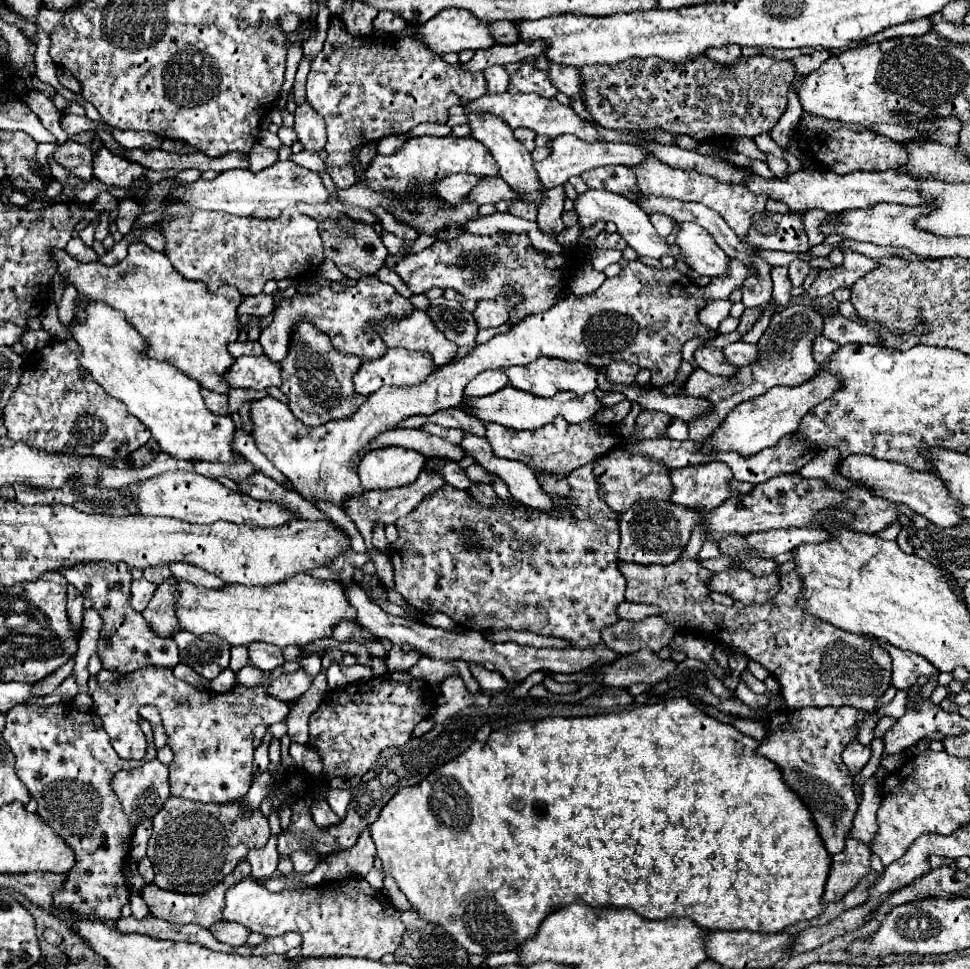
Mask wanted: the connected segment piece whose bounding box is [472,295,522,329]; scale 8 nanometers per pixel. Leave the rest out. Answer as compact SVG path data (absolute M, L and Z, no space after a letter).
M512 295L512 299L496 299L496 301L478 301L474 309L474 319L478 329L498 327L504 325L510 319L510 311L514 305L518 305L522 299L518 295Z

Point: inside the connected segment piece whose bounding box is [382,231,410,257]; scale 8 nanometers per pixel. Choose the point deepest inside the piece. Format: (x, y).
(396, 246)

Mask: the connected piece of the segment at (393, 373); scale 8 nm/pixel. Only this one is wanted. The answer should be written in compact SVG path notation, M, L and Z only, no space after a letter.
M388 349L388 353L376 361L364 361L360 371L354 377L354 387L360 395L372 395L384 385L416 385L424 381L436 365L432 363L432 355L426 351L408 351L408 349Z

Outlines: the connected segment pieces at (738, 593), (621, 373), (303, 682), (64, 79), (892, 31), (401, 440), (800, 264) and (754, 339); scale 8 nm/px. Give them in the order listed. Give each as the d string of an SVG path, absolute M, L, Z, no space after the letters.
M750 571L716 573L708 585L712 591L730 595L734 601L740 601L744 605L766 603L776 595L776 591L780 591L778 575L756 577Z
M612 361L606 367L606 375L608 375L608 379L612 379L612 383L630 385L630 383L634 383L636 373L638 373L638 367L632 363L624 363L624 361Z
M298 669L294 673L288 673L288 675L274 679L268 687L268 695L288 703L288 701L302 697L308 691L310 685L312 685L312 677L306 675L302 669Z
M61 67L59 68L58 72L58 79L59 82L68 90L70 90L73 93L79 94L82 91L80 83L71 75L68 74L66 75L66 71L62 69Z
M920 19L920 21L912 21L912 23L900 23L900 27L888 27L888 31L880 31L880 35L872 37L872 39L866 39L864 43L880 43L880 41L886 41L886 39L894 39L894 37L906 37L906 35L924 35L932 31L932 25L930 25L930 19Z
M392 429L392 431L384 431L384 435L378 435L372 443L368 443L368 447L364 449L364 455L372 449L380 449L380 447L392 447L392 445L400 445L406 449L414 449L422 455L440 455L442 459L464 459L468 455L468 451L462 445L452 445L440 437L428 435L422 429Z
M794 259L794 261L788 265L788 269L790 269L790 281L792 281L794 287L800 287L802 281L806 279L808 271L810 271L808 263L806 263L806 261L800 261L800 259Z
M770 305L770 307L767 307L756 321L752 329L743 336L742 341L757 344L764 331L767 329L770 323L770 318L776 309L777 307L775 305Z

